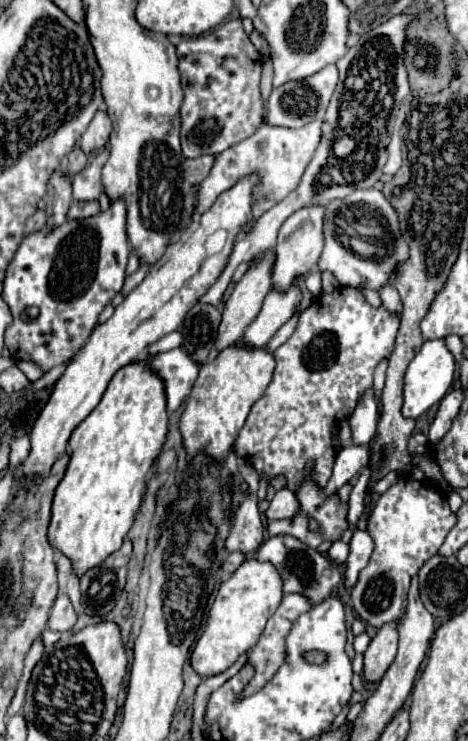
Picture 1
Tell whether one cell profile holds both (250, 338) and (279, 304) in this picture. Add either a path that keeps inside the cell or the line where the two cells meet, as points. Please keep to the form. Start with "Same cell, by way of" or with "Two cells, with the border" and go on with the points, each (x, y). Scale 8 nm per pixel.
Same cell, by way of (261, 320)

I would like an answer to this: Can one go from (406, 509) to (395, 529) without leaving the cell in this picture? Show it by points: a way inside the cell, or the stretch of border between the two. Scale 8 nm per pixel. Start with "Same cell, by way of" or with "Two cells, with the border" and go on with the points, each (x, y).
Same cell, by way of (401, 516)

